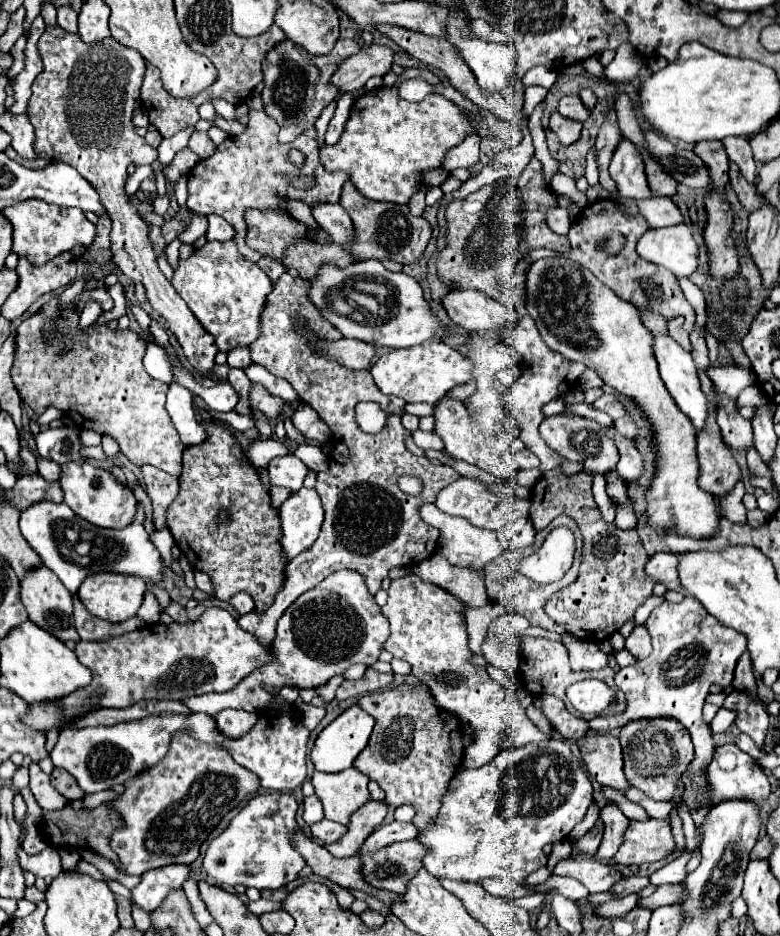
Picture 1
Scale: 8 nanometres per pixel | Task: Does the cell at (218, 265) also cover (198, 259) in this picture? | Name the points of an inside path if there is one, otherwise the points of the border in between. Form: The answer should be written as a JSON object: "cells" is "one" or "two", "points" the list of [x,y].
{"cells":"one","points":[[208,264]]}

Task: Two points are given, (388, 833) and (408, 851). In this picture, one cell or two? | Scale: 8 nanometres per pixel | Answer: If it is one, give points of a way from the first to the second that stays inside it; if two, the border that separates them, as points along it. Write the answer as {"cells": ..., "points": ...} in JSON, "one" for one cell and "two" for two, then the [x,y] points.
{"cells":"two","points":[[360,852],[374,853],[375,850],[383,849],[385,846],[390,846],[395,842],[416,839]]}

